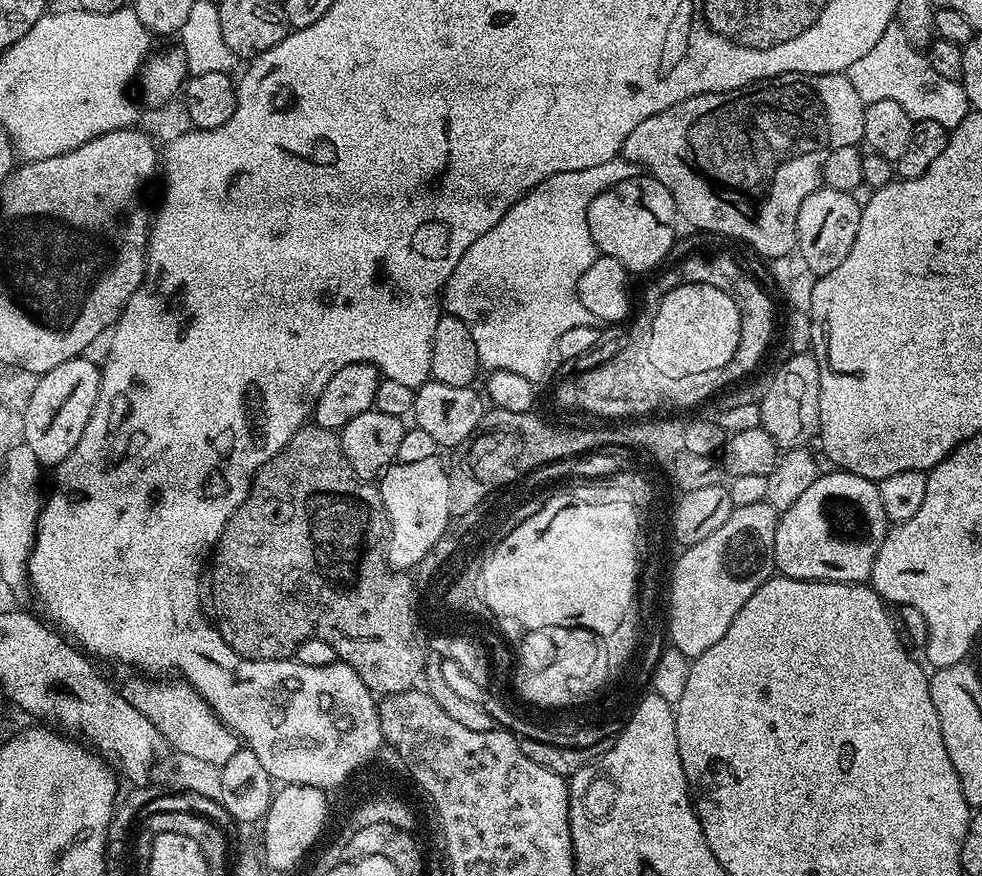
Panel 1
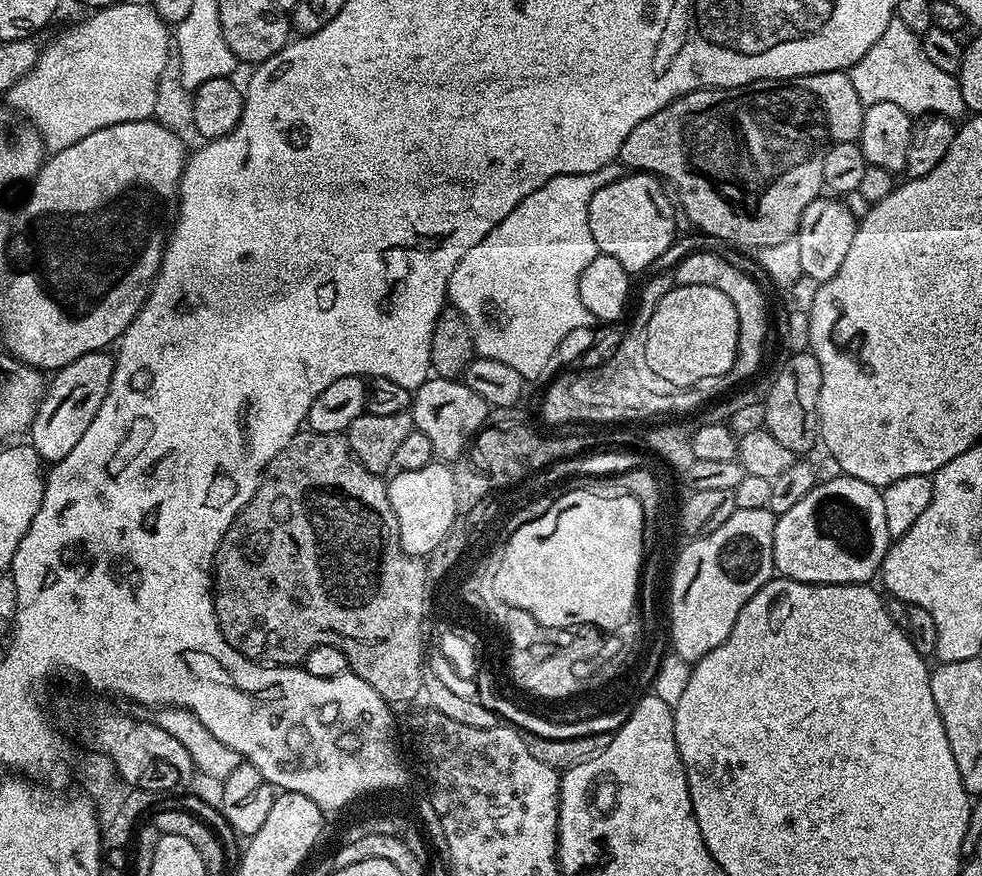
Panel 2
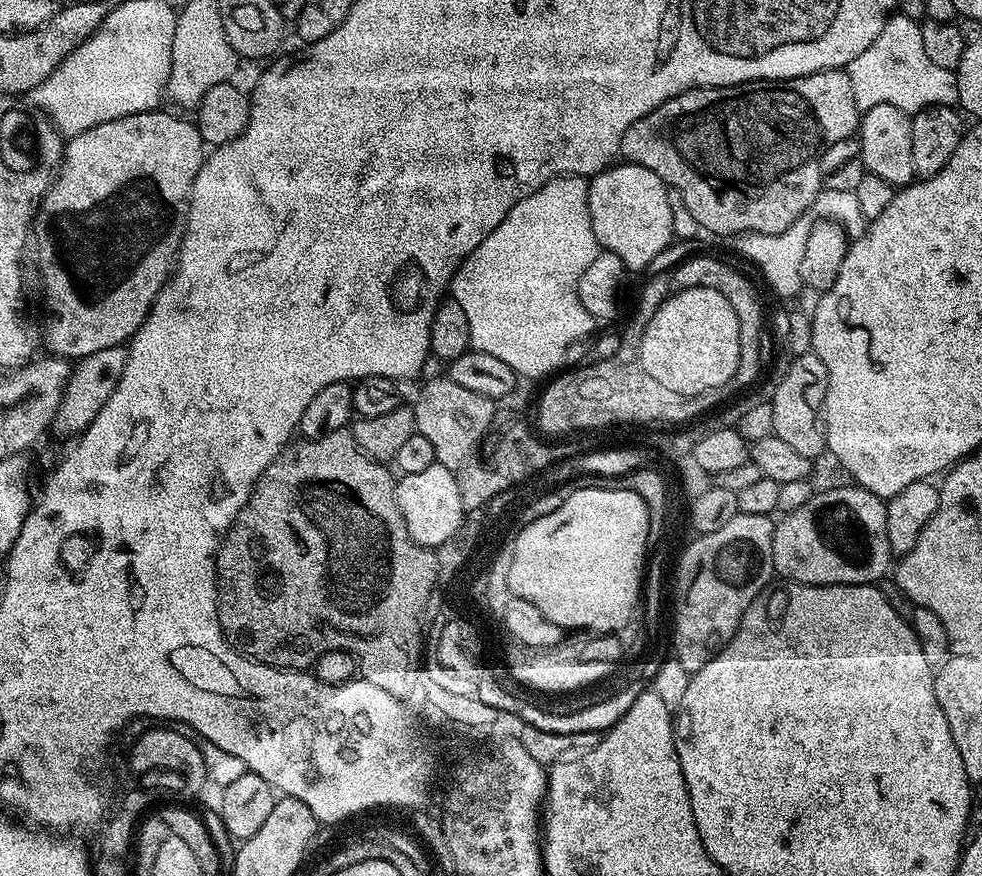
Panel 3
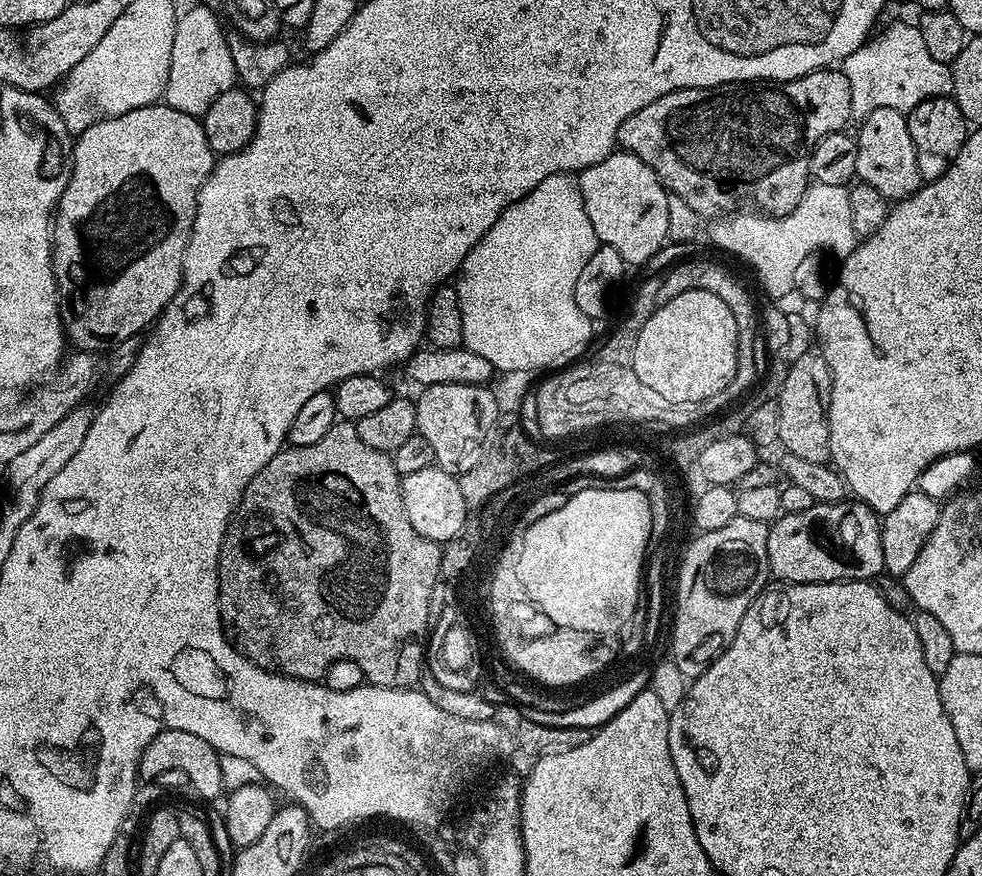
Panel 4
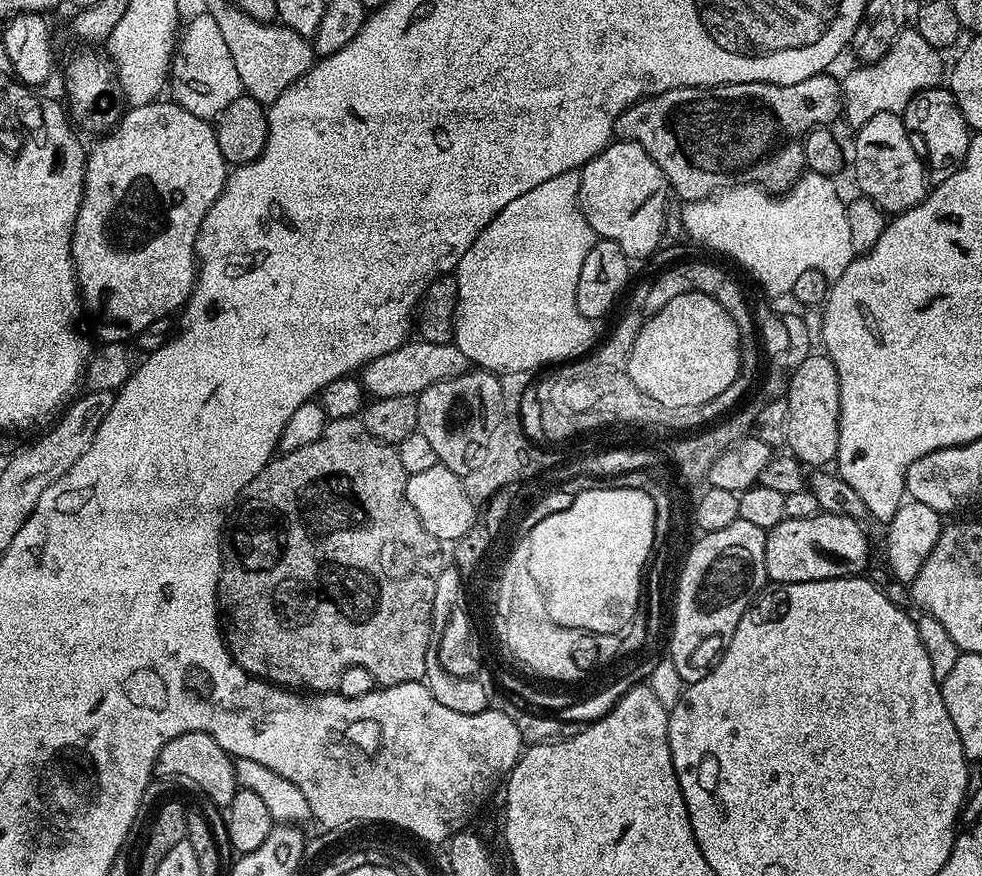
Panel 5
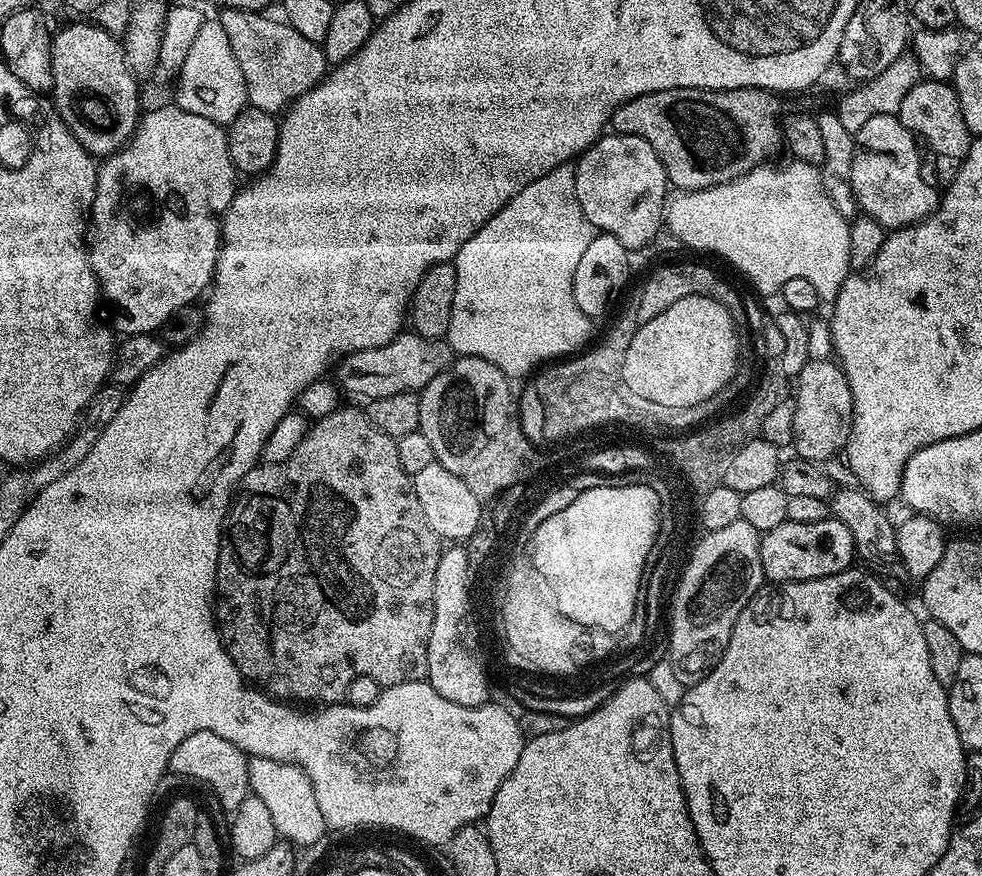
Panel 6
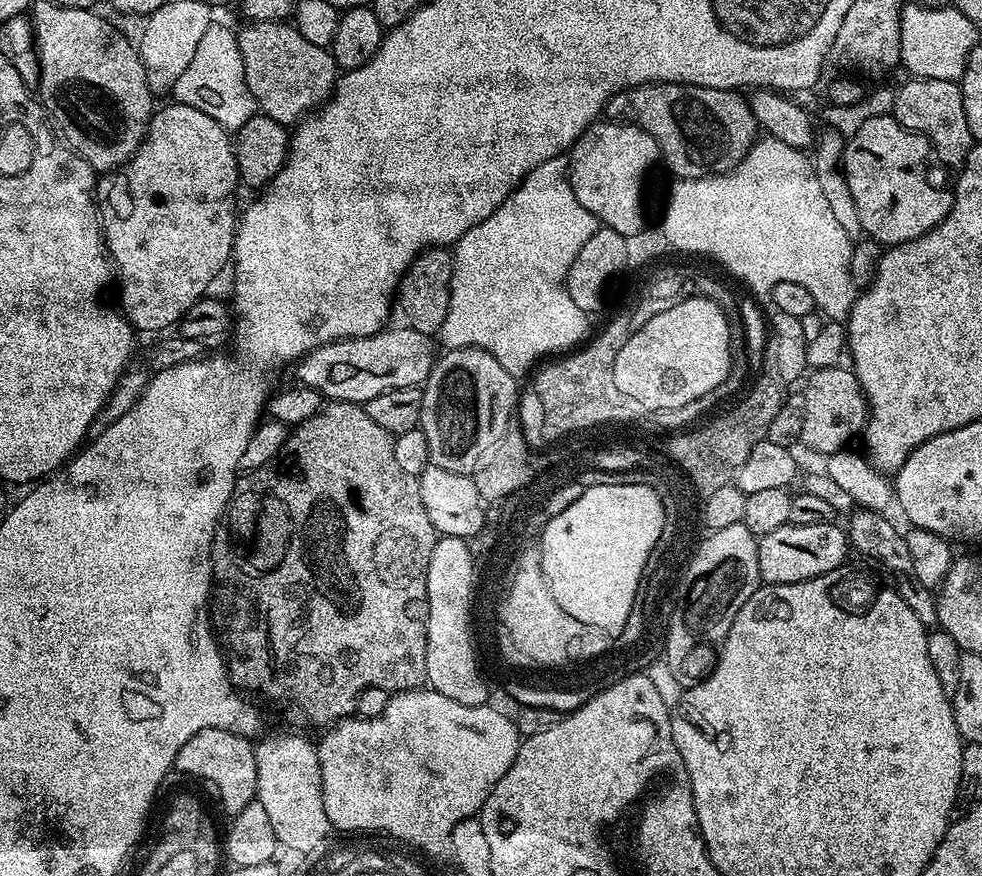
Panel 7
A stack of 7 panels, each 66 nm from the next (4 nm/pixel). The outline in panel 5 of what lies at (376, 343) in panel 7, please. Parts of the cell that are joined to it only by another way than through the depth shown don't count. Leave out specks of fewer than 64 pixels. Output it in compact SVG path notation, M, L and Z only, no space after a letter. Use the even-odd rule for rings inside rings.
M419 338L409 339L398 350L390 350L382 358L374 358L364 365L358 379L364 385L364 391L372 398L398 398L399 396L419 397L434 382L449 380L452 376L461 376L469 371L470 365L466 354L458 350L455 342L439 344L426 342Z

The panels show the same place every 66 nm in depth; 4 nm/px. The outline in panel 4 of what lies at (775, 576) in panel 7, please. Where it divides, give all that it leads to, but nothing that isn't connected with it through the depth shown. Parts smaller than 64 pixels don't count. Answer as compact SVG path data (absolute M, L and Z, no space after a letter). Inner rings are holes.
M813 502L810 510L802 510L798 514L784 514L775 521L768 529L768 570L777 581L784 584L825 584L826 582L838 582L839 580L866 580L875 581L876 575L884 572L884 563L882 562L882 534L880 533L881 517L873 512L867 504L859 502L841 502L838 504L817 504Z

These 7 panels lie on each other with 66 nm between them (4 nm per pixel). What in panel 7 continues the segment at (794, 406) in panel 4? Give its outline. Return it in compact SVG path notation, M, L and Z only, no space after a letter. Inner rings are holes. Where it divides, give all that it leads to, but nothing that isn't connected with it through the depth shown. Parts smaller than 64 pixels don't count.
M848 366L817 368L807 377L808 388L803 389L805 396L805 420L799 438L812 452L821 452L827 458L835 452L845 451L852 439L863 433L864 425L870 419L868 400L855 372Z

